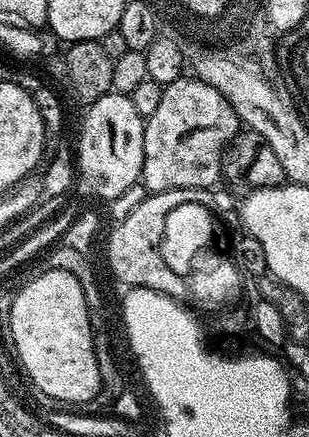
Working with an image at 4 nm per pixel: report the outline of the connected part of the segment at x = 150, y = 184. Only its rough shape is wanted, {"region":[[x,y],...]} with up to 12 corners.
{"region":[[194,77],[166,84],[143,125],[148,192],[208,189],[240,130]]}

